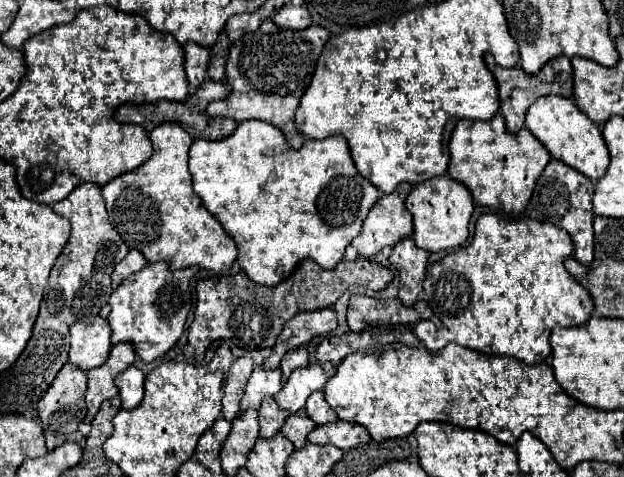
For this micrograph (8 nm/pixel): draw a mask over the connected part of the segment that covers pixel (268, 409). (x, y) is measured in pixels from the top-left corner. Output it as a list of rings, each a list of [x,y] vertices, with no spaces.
[[[265,398],[261,408],[259,408],[259,434],[261,438],[271,438],[275,434],[279,434],[283,420],[289,416],[289,412],[283,412],[273,398]]]

